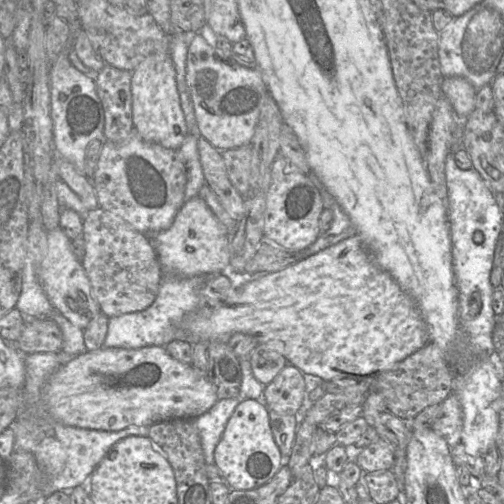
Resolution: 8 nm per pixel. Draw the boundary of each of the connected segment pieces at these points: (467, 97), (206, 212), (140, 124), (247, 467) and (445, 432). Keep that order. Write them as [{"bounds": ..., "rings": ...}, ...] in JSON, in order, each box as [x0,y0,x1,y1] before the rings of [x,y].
[{"bounds":[441,76,478,118],"rings":[[[459,76],[445,77],[441,90],[460,118],[467,118],[474,111],[478,90],[467,79]]]},{"bounds":[154,195,230,277],"rings":[[[198,195],[185,201],[176,214],[172,225],[154,236],[154,249],[161,266],[162,275],[164,271],[174,273],[182,277],[194,277],[200,274],[222,273],[230,269],[230,242],[226,227],[215,217],[205,201]]]},{"bounds":[132,53,189,150],"rings":[[[154,53],[132,72],[132,116],[135,133],[145,141],[177,150],[189,135],[170,53]]]},{"bounds":[214,399,281,490],"rings":[[[256,399],[240,401],[215,448],[214,464],[234,490],[255,489],[272,479],[281,468],[281,453],[273,437],[267,406]]]},{"bounds":[432,392,463,447],"rings":[[[452,392],[441,403],[439,414],[435,417],[432,430],[454,447],[461,443],[463,430],[463,414],[458,397]]]}]

